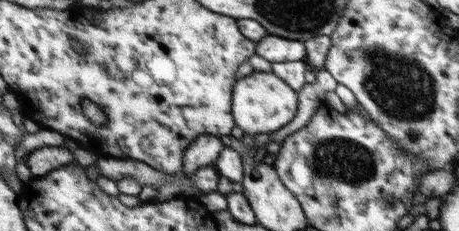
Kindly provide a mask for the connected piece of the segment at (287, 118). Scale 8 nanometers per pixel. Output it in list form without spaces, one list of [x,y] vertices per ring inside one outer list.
[[[257,72],[241,78],[234,92],[233,116],[236,125],[247,134],[279,131],[296,118],[297,92],[273,72]]]

